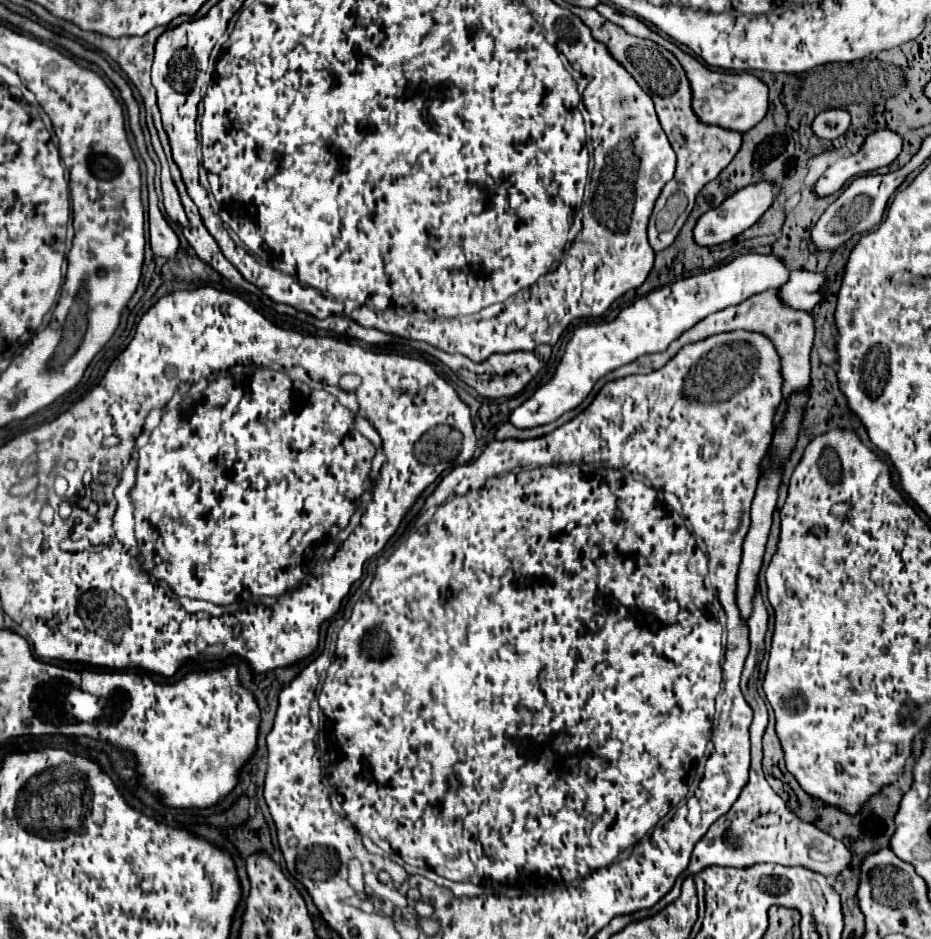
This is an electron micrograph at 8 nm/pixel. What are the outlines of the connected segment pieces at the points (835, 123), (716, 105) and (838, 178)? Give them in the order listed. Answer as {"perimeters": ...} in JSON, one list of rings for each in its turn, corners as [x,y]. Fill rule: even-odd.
{"perimeters":[[[[827,109],[813,121],[813,131],[823,139],[841,137],[851,125],[851,115],[845,109]]],[[[599,5],[595,9],[605,19],[609,19],[611,23],[617,23],[619,27],[623,27],[627,33],[637,35],[637,37],[643,37],[643,39],[651,39],[657,45],[669,49],[681,61],[681,65],[685,67],[685,73],[687,73],[687,77],[691,81],[695,113],[697,113],[697,117],[703,123],[719,125],[719,127],[727,127],[727,129],[735,129],[735,131],[745,133],[751,127],[755,127],[755,123],[759,123],[763,119],[763,115],[767,115],[767,111],[769,111],[769,91],[767,91],[767,85],[761,79],[757,79],[755,75],[749,75],[749,73],[723,73],[723,71],[713,71],[713,69],[705,67],[703,63],[699,63],[689,53],[681,51],[673,41],[669,41],[669,39],[661,37],[657,31],[649,29],[641,19],[631,17],[631,15],[625,15],[625,13],[621,13],[619,9],[615,9],[611,5]]],[[[879,129],[871,133],[855,155],[835,161],[817,181],[817,195],[825,197],[839,191],[849,179],[863,173],[873,173],[891,165],[903,151],[903,137],[891,129]]]]}

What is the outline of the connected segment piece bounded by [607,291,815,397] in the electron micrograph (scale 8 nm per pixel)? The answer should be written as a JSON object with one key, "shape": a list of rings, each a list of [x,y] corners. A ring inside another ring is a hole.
{"shape":[[[763,291],[759,295],[753,295],[745,303],[739,303],[735,307],[727,307],[715,315],[707,315],[707,319],[699,321],[695,327],[691,327],[691,331],[685,331],[679,339],[675,339],[675,343],[671,343],[671,347],[667,351],[655,353],[655,355],[645,355],[643,359],[637,359],[631,365],[623,365],[617,371],[609,373],[607,381],[623,379],[623,377],[633,375],[633,373],[651,373],[655,369],[661,369],[683,345],[707,339],[707,337],[717,335],[717,333],[735,331],[735,329],[759,331],[773,341],[773,345],[781,357],[781,363],[783,363],[783,379],[785,379],[783,397],[787,397],[793,391],[801,391],[807,385],[809,373],[811,373],[811,349],[813,349],[813,339],[815,339],[815,319],[807,311],[795,311],[793,307],[787,307],[787,303],[779,303],[779,295],[775,295],[775,291]]]}

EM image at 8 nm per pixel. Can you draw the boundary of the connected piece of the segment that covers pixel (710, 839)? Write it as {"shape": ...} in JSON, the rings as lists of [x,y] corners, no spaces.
{"shape":[[[757,591],[755,595],[755,603],[753,603],[753,613],[749,619],[749,641],[751,641],[751,651],[749,657],[745,661],[745,669],[741,675],[741,691],[743,697],[747,699],[749,707],[753,709],[753,723],[751,723],[751,771],[749,771],[749,781],[743,787],[739,799],[735,801],[735,805],[731,807],[731,811],[727,811],[727,815],[719,817],[719,821],[715,825],[711,825],[711,829],[707,831],[707,835],[703,835],[703,839],[695,845],[693,855],[691,855],[691,863],[687,867],[687,871],[677,879],[675,889],[663,897],[659,901],[659,909],[663,909],[665,905],[669,905],[671,901],[677,899],[679,895],[679,885],[683,883],[683,879],[687,875],[695,875],[699,871],[703,871],[705,867],[711,865],[721,865],[721,867],[753,867],[757,863],[777,863],[783,867],[807,867],[811,871],[817,871],[825,877],[839,877],[841,871],[851,867],[851,851],[837,839],[833,839],[831,835],[819,831],[815,825],[805,823],[801,819],[797,819],[783,803],[783,799],[769,787],[769,783],[763,777],[763,769],[761,769],[761,759],[763,759],[763,747],[761,747],[761,739],[763,739],[763,731],[767,727],[767,707],[765,701],[759,697],[757,693],[757,679],[759,679],[759,663],[765,655],[765,631],[767,631],[767,611],[765,605],[761,601],[761,595]]]}

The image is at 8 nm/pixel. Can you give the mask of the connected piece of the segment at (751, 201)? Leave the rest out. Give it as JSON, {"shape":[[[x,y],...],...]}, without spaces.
{"shape":[[[755,183],[751,187],[743,187],[739,189],[735,195],[731,195],[727,201],[723,201],[719,207],[703,213],[695,225],[695,241],[699,245],[705,245],[705,247],[713,247],[713,245],[719,245],[719,243],[725,243],[737,235],[741,235],[745,229],[749,229],[751,225],[755,225],[761,215],[773,205],[775,201],[775,187],[771,187],[771,183]]]}

